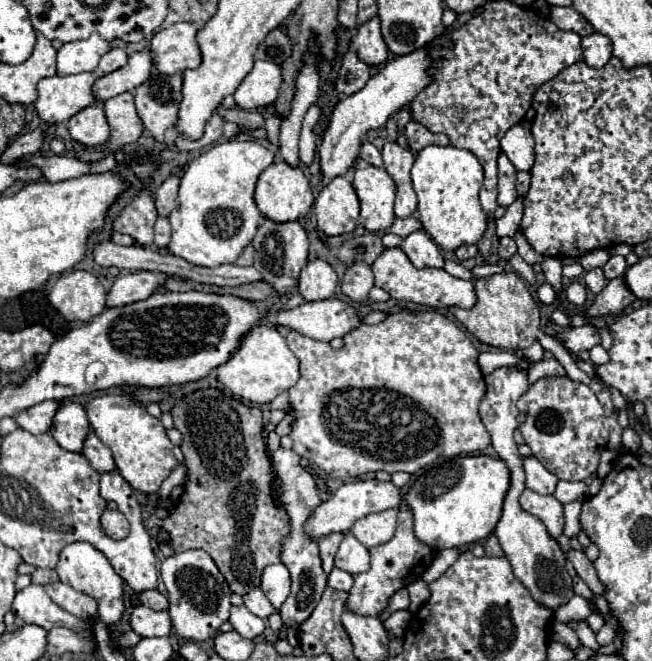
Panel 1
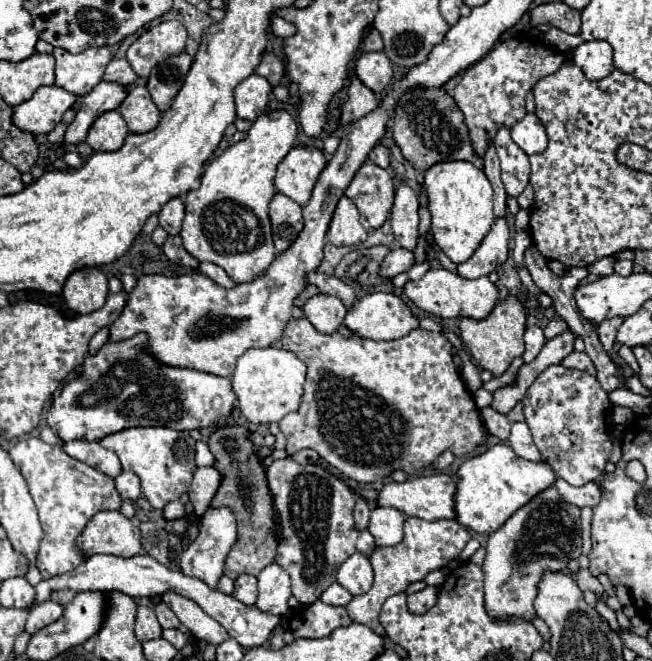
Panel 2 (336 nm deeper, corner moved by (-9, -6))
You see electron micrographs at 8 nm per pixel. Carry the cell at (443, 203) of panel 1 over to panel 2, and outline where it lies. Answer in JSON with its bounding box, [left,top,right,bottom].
[425,161,495,263]

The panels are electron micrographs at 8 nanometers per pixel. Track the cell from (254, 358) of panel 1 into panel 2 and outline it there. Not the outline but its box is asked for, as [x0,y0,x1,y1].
[233,349,305,423]

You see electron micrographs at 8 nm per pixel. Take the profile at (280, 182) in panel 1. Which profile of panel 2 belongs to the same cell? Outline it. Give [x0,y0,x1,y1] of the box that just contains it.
[275,147,327,205]

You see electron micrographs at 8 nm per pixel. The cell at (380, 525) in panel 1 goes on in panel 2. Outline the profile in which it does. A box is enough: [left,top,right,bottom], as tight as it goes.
[367,507,405,547]

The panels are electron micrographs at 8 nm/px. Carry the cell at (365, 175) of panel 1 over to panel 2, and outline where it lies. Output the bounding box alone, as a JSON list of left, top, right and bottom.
[345,161,393,229]

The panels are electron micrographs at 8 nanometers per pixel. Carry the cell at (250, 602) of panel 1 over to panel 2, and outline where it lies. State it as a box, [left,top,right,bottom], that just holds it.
[233,573,257,605]

